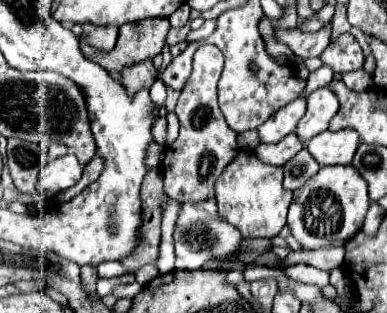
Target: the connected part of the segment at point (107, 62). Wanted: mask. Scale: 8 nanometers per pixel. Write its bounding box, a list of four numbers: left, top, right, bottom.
[81,18,169,72]

